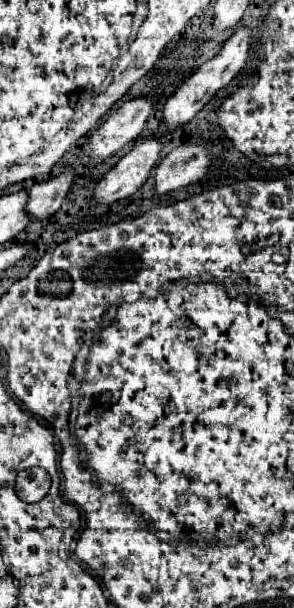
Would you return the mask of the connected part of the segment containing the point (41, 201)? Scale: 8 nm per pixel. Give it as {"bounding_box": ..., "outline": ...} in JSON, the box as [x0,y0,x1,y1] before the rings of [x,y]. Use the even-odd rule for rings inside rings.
{"bounding_box":[27,174,71,220],"outline":[[[61,174],[57,178],[51,178],[47,182],[37,182],[29,188],[29,200],[27,200],[27,214],[31,220],[43,220],[43,218],[49,218],[53,216],[65,194],[69,192],[71,188],[71,174]]]}

